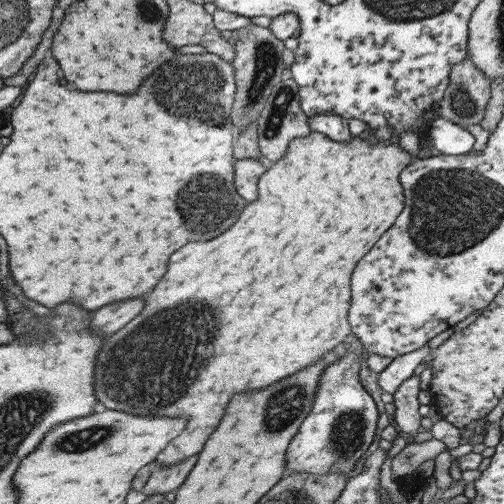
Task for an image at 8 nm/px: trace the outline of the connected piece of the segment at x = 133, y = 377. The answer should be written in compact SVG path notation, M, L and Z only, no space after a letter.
M310 130L307 137L298 137L290 140L286 154L276 162L269 164L267 169L257 178L258 196L256 200L247 202L242 209L238 220L228 230L208 242L190 242L176 250L168 262L168 272L158 282L158 286L148 294L146 304L134 320L121 330L106 337L98 353L95 364L94 396L100 402L102 410L122 410L130 414L154 414L154 416L186 416L188 426L186 430L170 442L170 446L156 458L158 463L176 464L188 456L198 454L204 448L208 436L218 428L222 416L226 412L226 404L236 392L246 390L260 390L268 384L274 384L282 378L293 375L306 368L318 359L321 359L330 349L342 347L347 341L350 331L348 311L350 308L350 276L358 260L376 244L376 240L394 224L398 215L405 207L403 186L400 184L400 175L405 166L413 159L411 154L403 149L399 143L383 143L367 141L362 136L353 136L349 141L336 142L333 138L317 130Z

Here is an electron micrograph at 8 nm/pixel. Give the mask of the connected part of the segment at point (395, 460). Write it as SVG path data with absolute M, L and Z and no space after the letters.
M431 439L424 443L412 443L406 445L396 456L392 458L391 469L392 478L398 482L398 478L413 475L416 469L434 458L442 451L448 450L446 445L437 439Z

